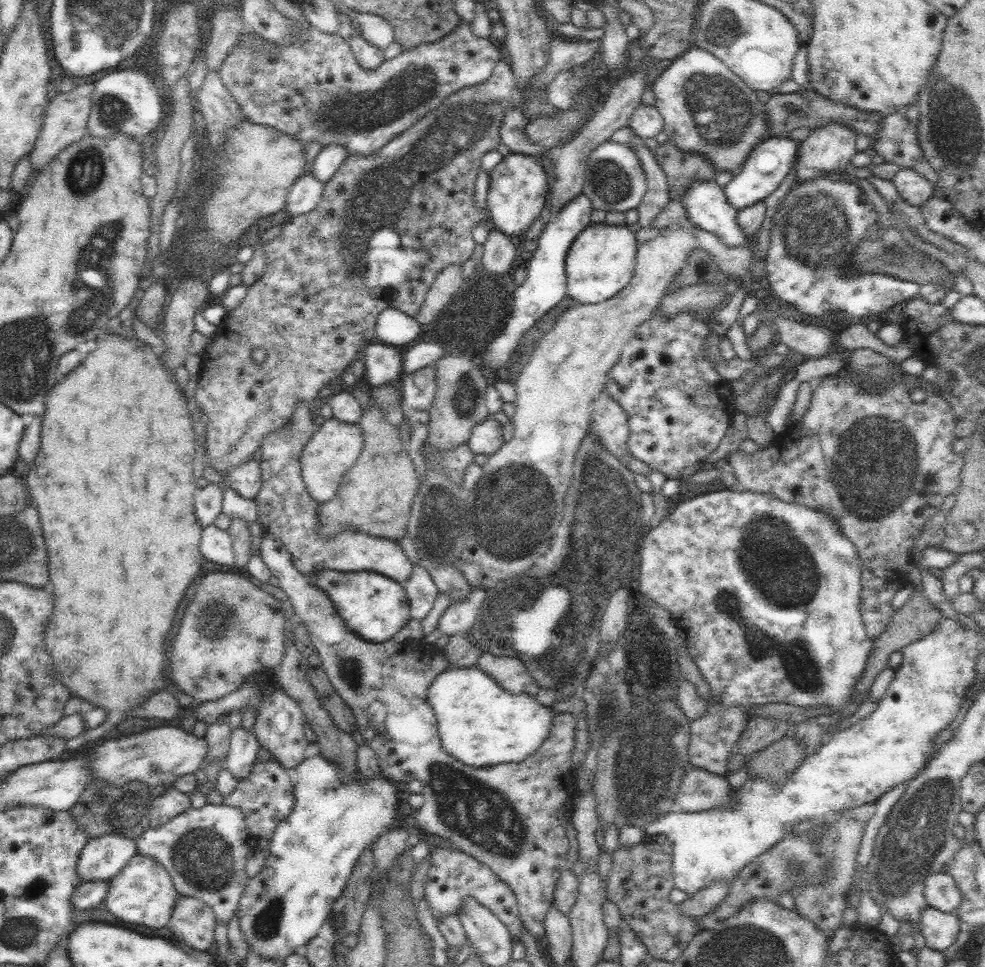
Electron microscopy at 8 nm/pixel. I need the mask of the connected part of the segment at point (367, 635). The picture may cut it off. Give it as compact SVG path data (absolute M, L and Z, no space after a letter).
M320 570L312 576L312 584L328 593L328 598L344 619L350 630L364 640L383 643L410 622L409 601L406 592L398 581L383 574L359 570Z

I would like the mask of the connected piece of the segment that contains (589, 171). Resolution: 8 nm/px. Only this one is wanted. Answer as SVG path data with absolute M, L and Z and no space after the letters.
M611 138L602 142L600 146L596 146L592 154L588 156L582 193L592 201L593 209L602 209L606 212L614 210L622 213L632 208L636 209L646 194L646 188L648 188L646 173L632 147Z

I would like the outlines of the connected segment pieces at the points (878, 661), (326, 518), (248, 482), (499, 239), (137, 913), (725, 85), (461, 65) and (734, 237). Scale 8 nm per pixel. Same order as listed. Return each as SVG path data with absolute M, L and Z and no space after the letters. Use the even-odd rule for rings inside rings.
M920 581L918 583L914 583L914 591L903 607L899 608L895 614L892 616L891 622L886 625L884 632L874 640L874 647L872 647L872 651L870 651L870 655L868 655L868 662L866 663L866 668L862 673L858 682L856 682L856 691L854 691L854 698L852 698L851 702L856 702L856 698L868 697L870 692L870 686L874 684L874 680L876 680L876 676L882 672L885 668L888 667L888 659L890 658L890 654L892 652L902 650L907 644L910 644L912 641L918 640L922 638L924 635L933 631L940 624L940 616L938 616L938 620L936 620L936 610L930 606L930 600L924 597L923 591L920 585ZM924 608L930 608L930 614L926 614L926 610Z
M372 400L363 409L363 415L357 424L363 432L363 447L360 457L344 475L336 496L328 502L318 503L320 518L318 518L316 531L322 535L334 535L340 529L356 529L372 536L399 542L407 534L411 504L420 486L419 476L417 476L412 458L406 451L407 444L400 439L400 428L386 419L380 404Z
M252 458L246 464L230 468L225 475L225 482L237 490L242 498L254 499L262 486L259 462Z
M500 229L490 231L486 242L483 243L484 253L481 263L492 274L506 274L517 256L517 246L511 237Z
M136 853L129 860L128 864L122 868L122 871L114 879L110 880L108 896L106 896L103 904L108 904L108 910L114 916L118 916L118 918L122 918L126 922L144 924L144 926L150 926L150 928L167 928L179 895L170 874L158 863L158 859Z
M692 47L674 60L658 80L653 84L655 107L662 115L663 131L668 141L673 142L682 152L696 152L708 158L718 171L734 170L743 165L747 156L756 144L760 144L771 130L769 118L764 109L761 93L753 91L746 83L734 74L714 53L700 47Z
M460 19L458 26L452 32L442 37L442 39L432 41L431 43L420 43L412 49L401 51L396 57L382 61L382 64L376 69L364 69L354 58L354 53L351 50L349 41L340 37L338 33L328 34L322 32L314 27L310 21L296 21L296 24L298 24L298 28L302 28L300 39L293 40L292 44L277 44L278 55L276 56L258 53L254 47L248 47L248 49L246 49L246 47L240 47L240 43L234 45L220 67L220 76L226 88L228 88L228 92L233 94L234 100L240 105L240 108L244 111L245 118L248 118L248 120L257 125L268 125L278 131L285 132L286 135L290 135L292 138L298 138L298 140L304 142L305 145L310 144L310 142L319 142L322 147L330 146L330 144L342 144L342 146L348 150L348 158L350 158L351 154L366 156L367 154L379 151L380 148L386 146L394 137L400 135L408 128L411 128L414 124L417 124L422 117L431 113L436 107L439 107L440 103L448 98L448 96L452 95L452 93L456 93L469 86L486 82L486 80L491 78L492 71L496 68L496 63L500 62L500 58L503 58L503 51L500 48L493 47L491 38L478 37L478 35L474 34L474 31L472 31L471 22L462 21Z
M716 177L708 181L690 181L690 187L686 189L681 203L687 210L690 220L694 222L694 225L714 233L720 241L726 243L730 247L738 245L754 246L755 238L750 238L744 234L744 230L739 227L737 220L737 210L728 204L725 192L722 187L718 185Z

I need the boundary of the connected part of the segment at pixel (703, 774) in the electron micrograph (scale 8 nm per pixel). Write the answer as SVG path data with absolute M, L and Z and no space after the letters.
M688 767L686 778L674 800L675 809L683 812L702 812L712 808L729 808L734 794L730 783L723 775L708 772L698 767Z

